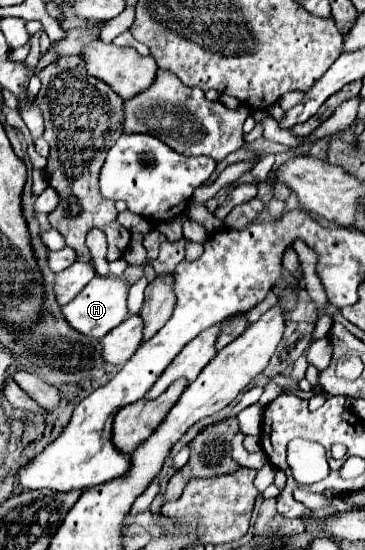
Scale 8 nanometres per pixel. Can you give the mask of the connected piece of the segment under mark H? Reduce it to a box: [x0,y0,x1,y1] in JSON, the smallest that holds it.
[63,275,131,337]

